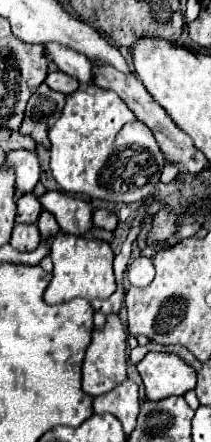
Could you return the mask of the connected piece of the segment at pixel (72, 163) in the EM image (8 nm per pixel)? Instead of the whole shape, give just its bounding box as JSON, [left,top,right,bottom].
[50,86,166,202]

